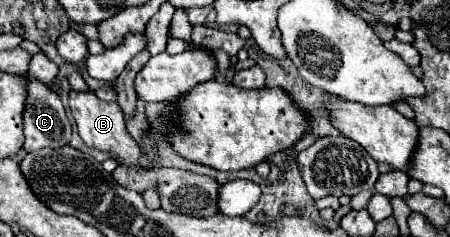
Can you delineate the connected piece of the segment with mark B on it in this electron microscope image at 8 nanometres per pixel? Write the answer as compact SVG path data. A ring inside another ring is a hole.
M72 90L70 92L70 110L72 110L72 116L76 120L80 138L84 140L86 146L108 152L110 158L114 158L120 166L130 166L130 168L140 166L142 152L140 152L136 140L128 134L124 112L122 112L122 108L118 104L98 100L94 96L94 92L76 92L76 90Z

